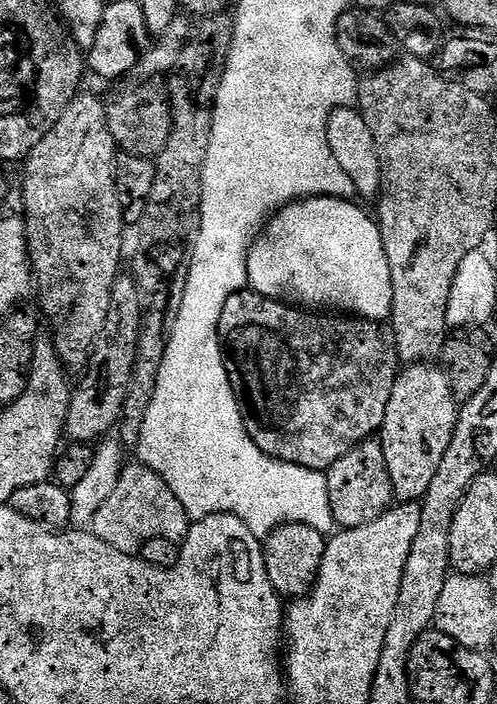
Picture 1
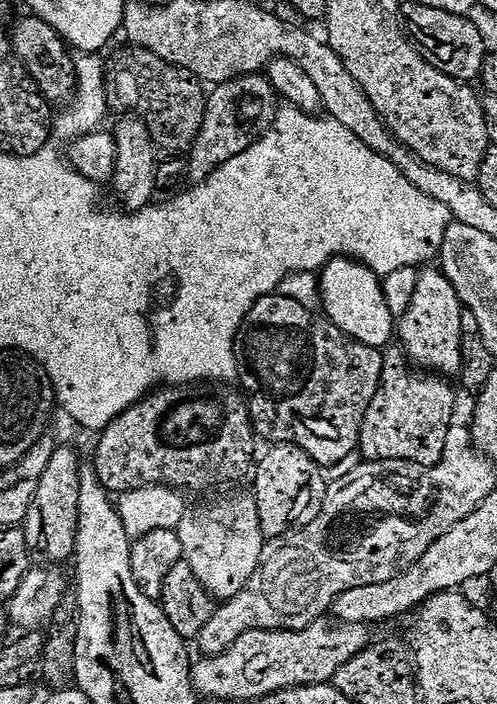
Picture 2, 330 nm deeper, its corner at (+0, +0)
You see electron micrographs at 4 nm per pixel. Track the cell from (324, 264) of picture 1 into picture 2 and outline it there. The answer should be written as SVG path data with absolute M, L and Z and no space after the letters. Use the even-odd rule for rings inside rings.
M337 258L319 273L323 315L347 336L371 348L387 349L394 340L394 317L386 302L381 277L373 268L355 258Z

